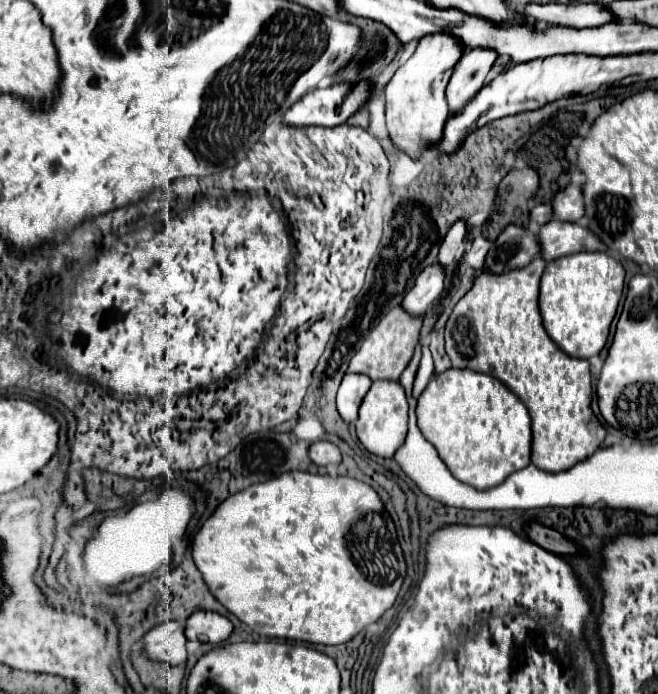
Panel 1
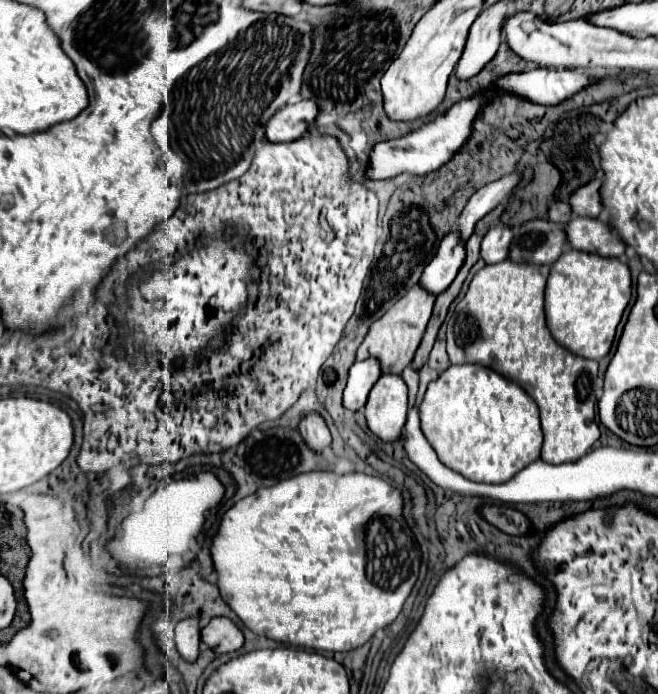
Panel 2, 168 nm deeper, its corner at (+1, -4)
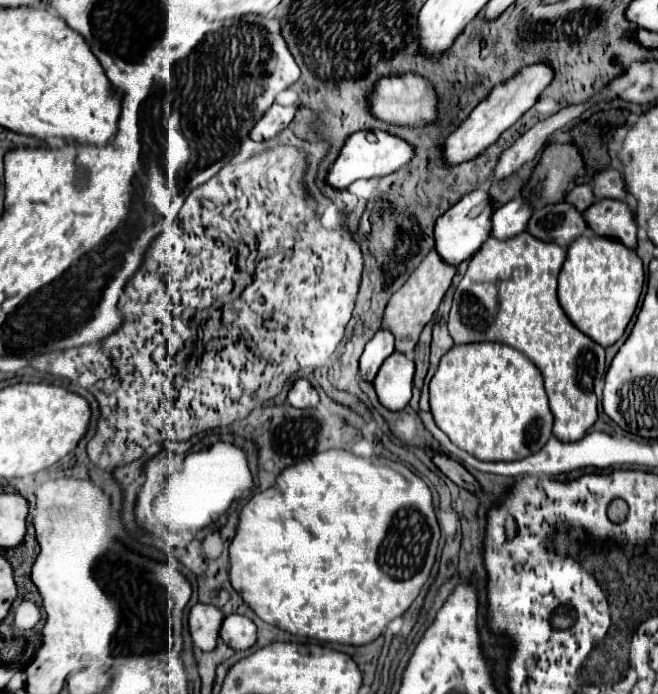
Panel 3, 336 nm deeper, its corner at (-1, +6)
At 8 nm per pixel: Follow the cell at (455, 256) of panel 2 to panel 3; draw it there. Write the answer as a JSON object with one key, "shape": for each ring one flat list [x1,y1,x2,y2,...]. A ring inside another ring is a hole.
{"shape":[[477,189,473,193,467,193,457,205,453,205,447,213,443,213,435,223,435,243,439,255,451,265,459,265,461,261,469,259,489,237,493,211,495,211,493,201,489,201,487,191]]}

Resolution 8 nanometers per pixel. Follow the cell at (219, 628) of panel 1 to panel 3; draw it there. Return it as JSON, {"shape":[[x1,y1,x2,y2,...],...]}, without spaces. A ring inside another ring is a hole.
{"shape":[[227,615,221,625,221,639,237,651,245,651,253,647,257,641,257,627,251,619,241,615]]}

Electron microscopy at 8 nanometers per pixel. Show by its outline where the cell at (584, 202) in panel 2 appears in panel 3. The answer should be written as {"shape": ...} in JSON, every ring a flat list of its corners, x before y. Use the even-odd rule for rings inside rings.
{"shape":[[605,169,593,179,593,193,597,197,609,197,609,199,627,199,627,187,623,181,623,175,617,169]]}

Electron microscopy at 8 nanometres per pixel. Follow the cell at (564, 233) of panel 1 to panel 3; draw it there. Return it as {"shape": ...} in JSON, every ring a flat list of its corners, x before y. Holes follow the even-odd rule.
{"shape":[[599,199,585,213,589,227,603,237,619,239,629,249,637,247,637,221,633,209,625,201]]}

